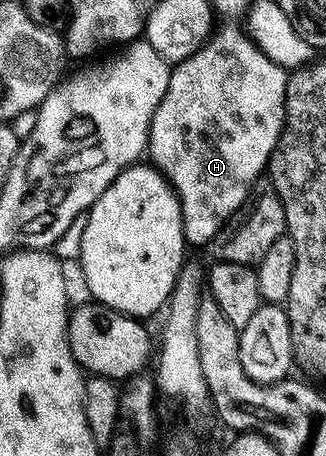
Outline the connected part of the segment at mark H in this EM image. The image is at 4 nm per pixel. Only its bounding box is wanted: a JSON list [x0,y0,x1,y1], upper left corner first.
[146,23,287,244]

